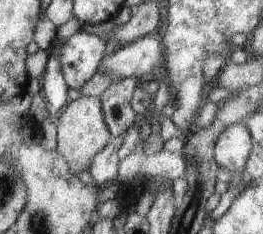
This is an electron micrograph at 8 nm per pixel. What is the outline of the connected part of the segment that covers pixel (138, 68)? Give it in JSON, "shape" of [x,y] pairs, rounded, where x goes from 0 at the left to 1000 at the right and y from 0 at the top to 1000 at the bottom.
{"shape":[[[555,150],[487,192],[456,192],[433,226],[399,235],[369,312],[418,333],[532,338],[544,316],[582,312],[578,295],[593,282],[620,295],[624,244],[631,209],[616,184],[578,150]]]}

